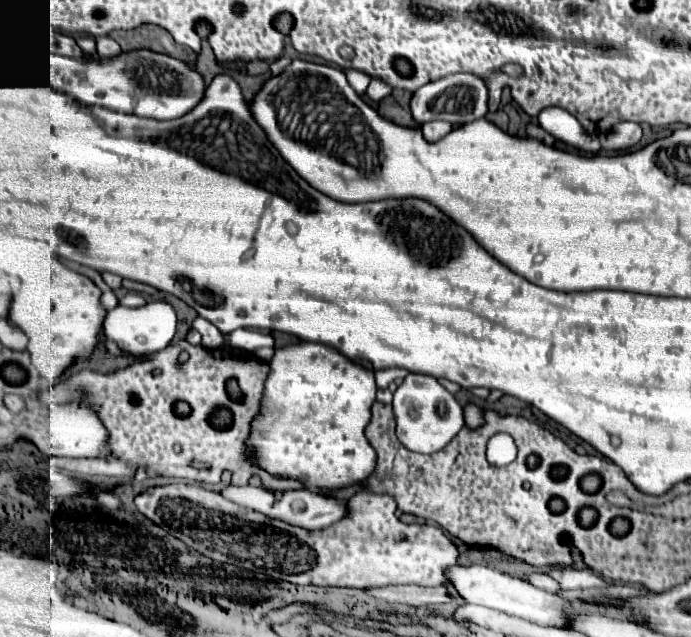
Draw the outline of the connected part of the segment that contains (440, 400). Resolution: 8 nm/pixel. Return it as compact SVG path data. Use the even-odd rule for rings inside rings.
M408 373L394 393L392 407L396 417L396 435L400 443L414 453L436 453L444 449L464 427L460 403L430 375Z

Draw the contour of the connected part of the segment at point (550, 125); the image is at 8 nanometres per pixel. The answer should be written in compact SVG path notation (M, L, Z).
M548 107L546 111L542 111L538 115L538 123L544 131L548 131L554 139L580 149L580 151L588 151L588 153L598 153L600 151L600 141L596 135L588 135L586 131L582 131L582 125L578 123L576 117L572 117L568 111L556 107Z

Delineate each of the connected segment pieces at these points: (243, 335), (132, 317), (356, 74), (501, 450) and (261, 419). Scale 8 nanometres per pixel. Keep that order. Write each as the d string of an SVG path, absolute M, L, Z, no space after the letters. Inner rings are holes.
M236 329L234 333L226 335L226 343L230 347L242 349L242 351L254 351L260 347L274 347L274 339L268 333L254 331L254 329Z
M164 301L146 303L144 307L138 307L138 309L118 305L108 313L108 317L104 321L104 335L108 339L112 339L122 351L126 351L132 357L152 355L156 351L162 351L164 347L168 347L174 333L176 333L176 313L174 313L172 305L168 305Z
M348 69L346 71L346 79L350 81L350 87L358 93L358 95L364 95L364 91L366 91L366 87L368 87L368 83L370 83L370 75L366 75L366 73L362 73L362 71L356 71L356 69Z
M497 433L492 436L486 449L486 459L490 465L508 465L517 456L517 447L514 440L506 433Z
M306 341L276 349L268 365L270 373L264 381L260 413L250 423L250 437L246 441L248 463L262 467L274 477L300 481L306 491L324 497L366 481L376 467L376 451L364 435L372 403L376 401L374 371L350 361L328 345Z

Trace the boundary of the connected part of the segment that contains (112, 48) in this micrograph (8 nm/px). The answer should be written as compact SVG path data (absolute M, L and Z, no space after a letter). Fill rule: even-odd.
M98 37L96 39L96 45L98 45L98 55L100 57L106 57L106 59L118 57L122 53L120 45L114 39L110 39L110 37Z

